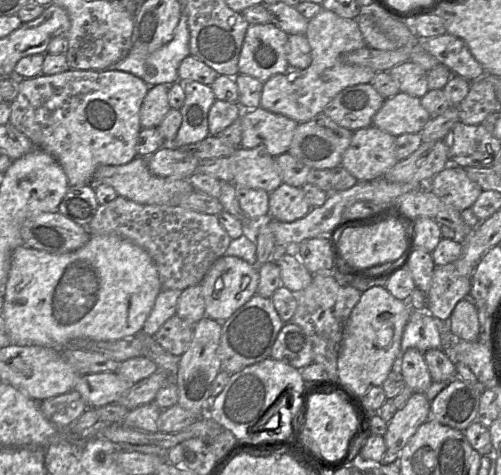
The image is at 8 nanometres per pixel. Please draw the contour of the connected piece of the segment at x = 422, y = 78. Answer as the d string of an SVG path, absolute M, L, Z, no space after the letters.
M404 62L389 71L400 92L422 98L428 91L428 71L414 62Z

